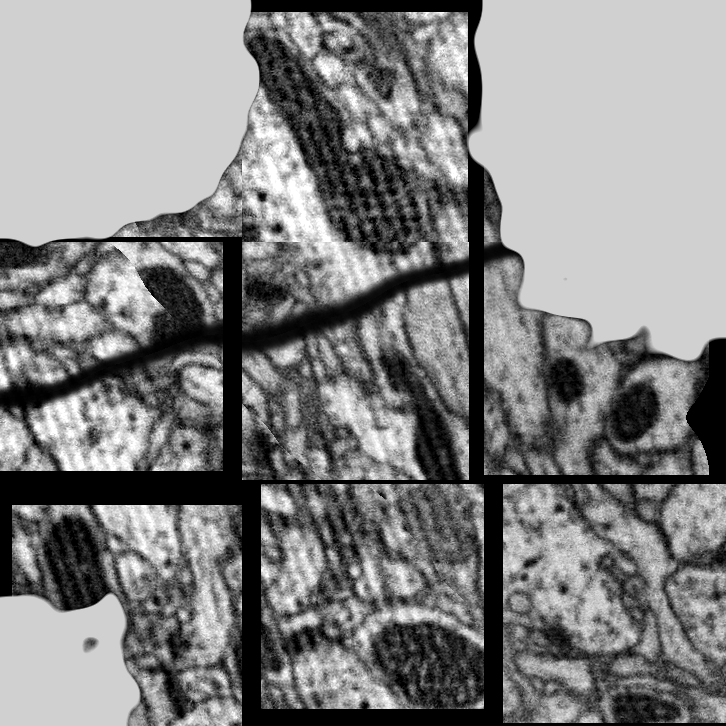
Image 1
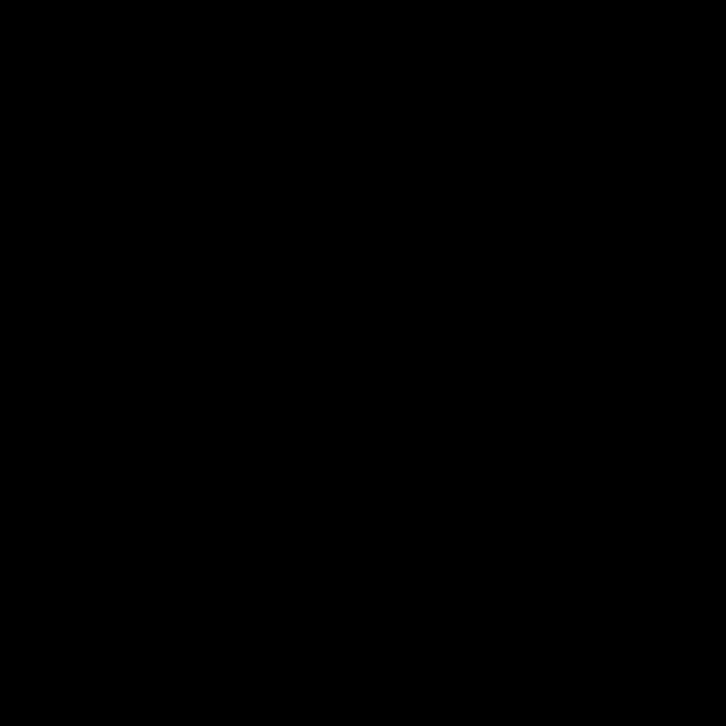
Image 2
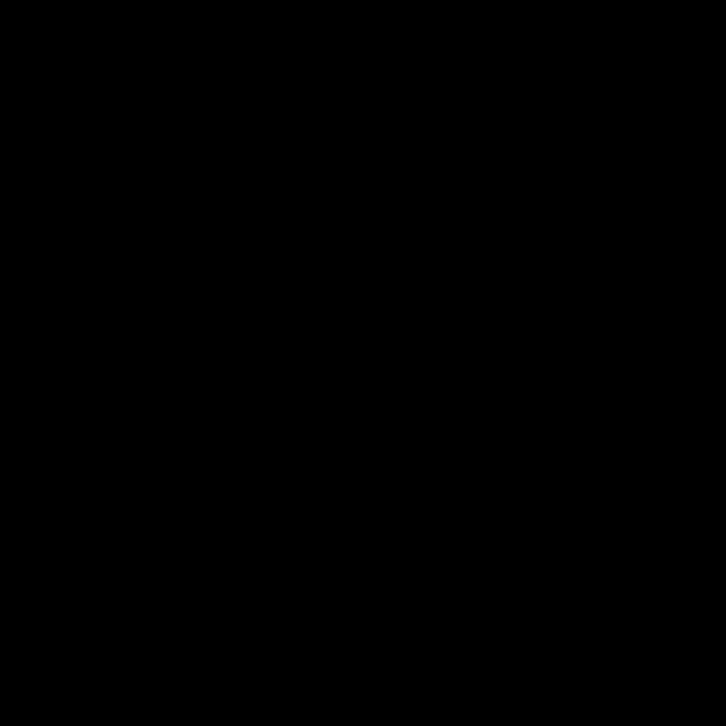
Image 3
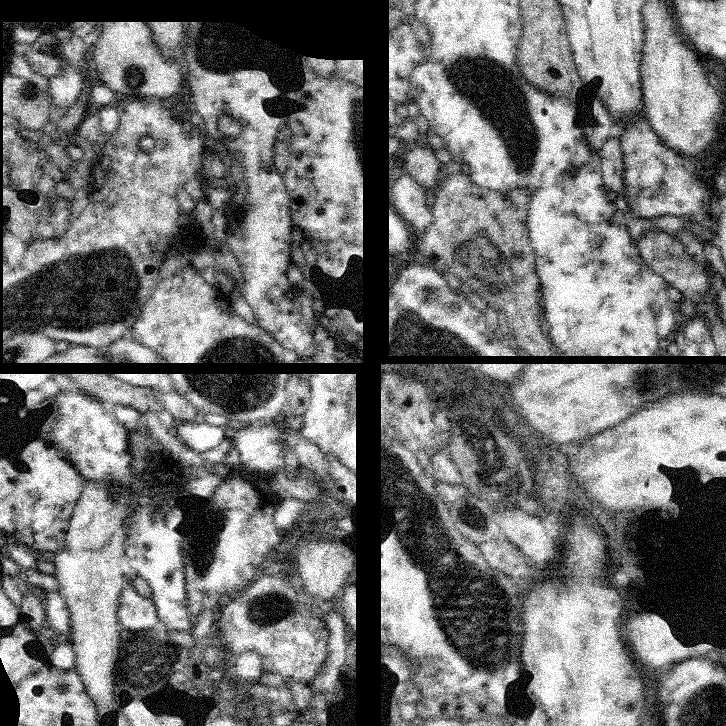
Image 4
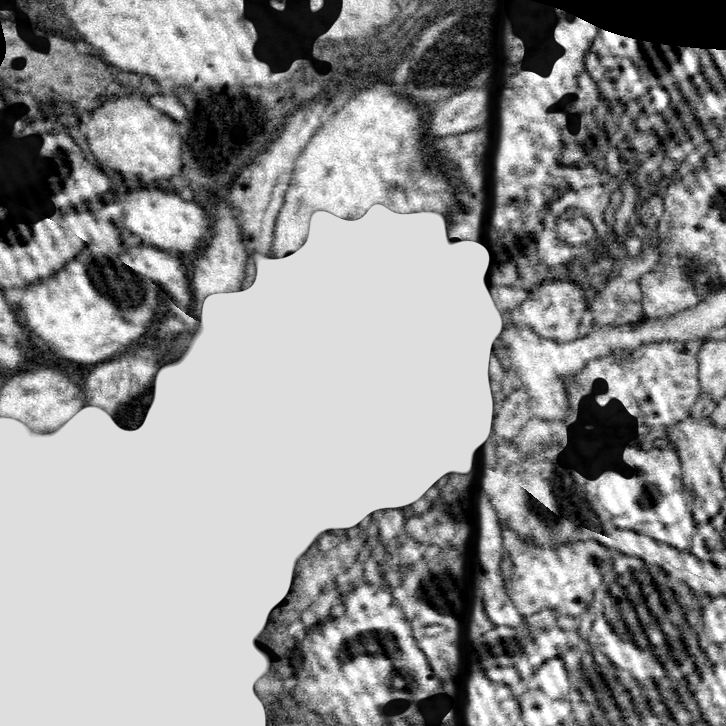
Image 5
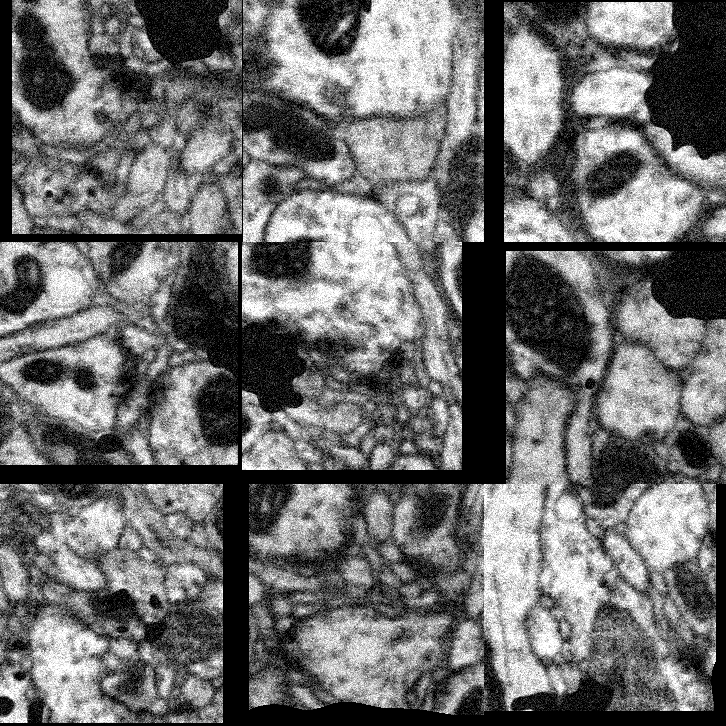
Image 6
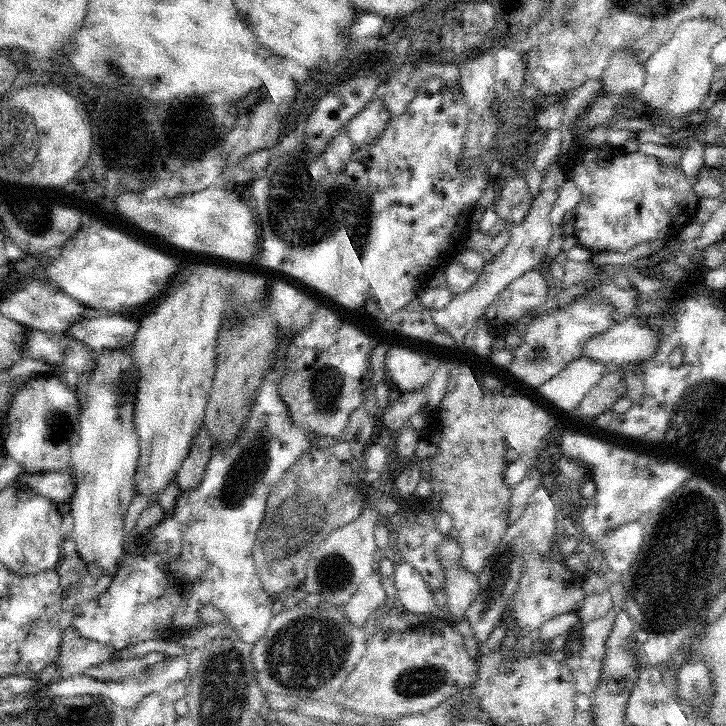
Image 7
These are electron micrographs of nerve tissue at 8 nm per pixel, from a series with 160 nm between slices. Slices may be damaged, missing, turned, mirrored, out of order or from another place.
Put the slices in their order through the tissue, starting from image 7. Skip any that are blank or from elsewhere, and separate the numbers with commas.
7, 1, 4, 5, 6

